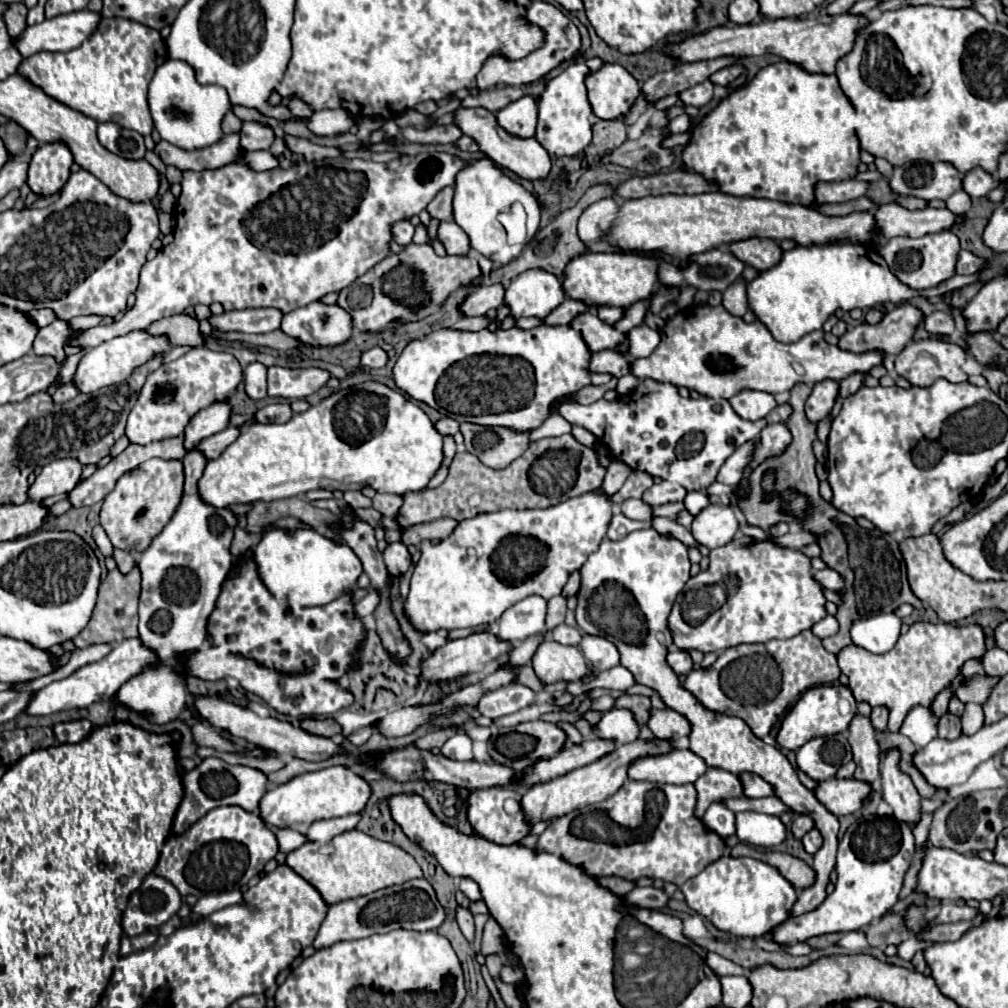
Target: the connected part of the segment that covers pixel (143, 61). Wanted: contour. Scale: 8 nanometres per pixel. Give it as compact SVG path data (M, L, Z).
M102 18L88 40L68 52L40 52L26 58L18 74L42 88L50 98L94 118L96 122L116 122L142 136L152 132L148 110L148 84L160 64L168 58L166 44L158 30L126 18Z

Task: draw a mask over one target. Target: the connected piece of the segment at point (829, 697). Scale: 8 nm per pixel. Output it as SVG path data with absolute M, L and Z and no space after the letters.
M816 686L804 692L804 696L792 706L792 710L784 716L782 726L776 736L776 744L782 750L796 752L800 746L804 746L808 740L816 736L832 736L848 728L852 716L856 714L854 710L854 696L848 686Z

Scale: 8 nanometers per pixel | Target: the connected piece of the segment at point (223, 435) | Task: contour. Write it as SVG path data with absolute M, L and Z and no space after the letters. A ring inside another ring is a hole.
M230 426L230 428L222 430L222 432L218 432L218 434L212 434L212 436L204 438L204 440L200 440L194 450L200 450L206 456L206 460L216 460L238 438L238 434L240 434L238 428Z

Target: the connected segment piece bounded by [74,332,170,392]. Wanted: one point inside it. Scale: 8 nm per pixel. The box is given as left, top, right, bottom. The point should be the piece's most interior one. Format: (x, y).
(112, 362)

